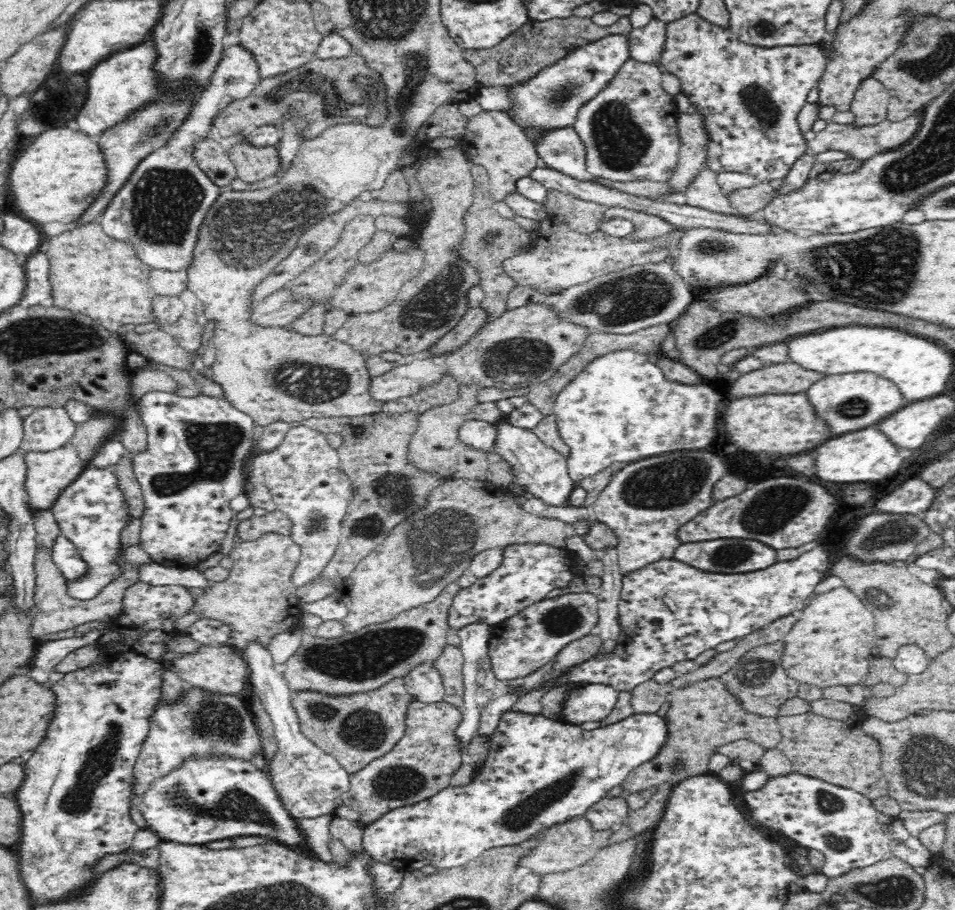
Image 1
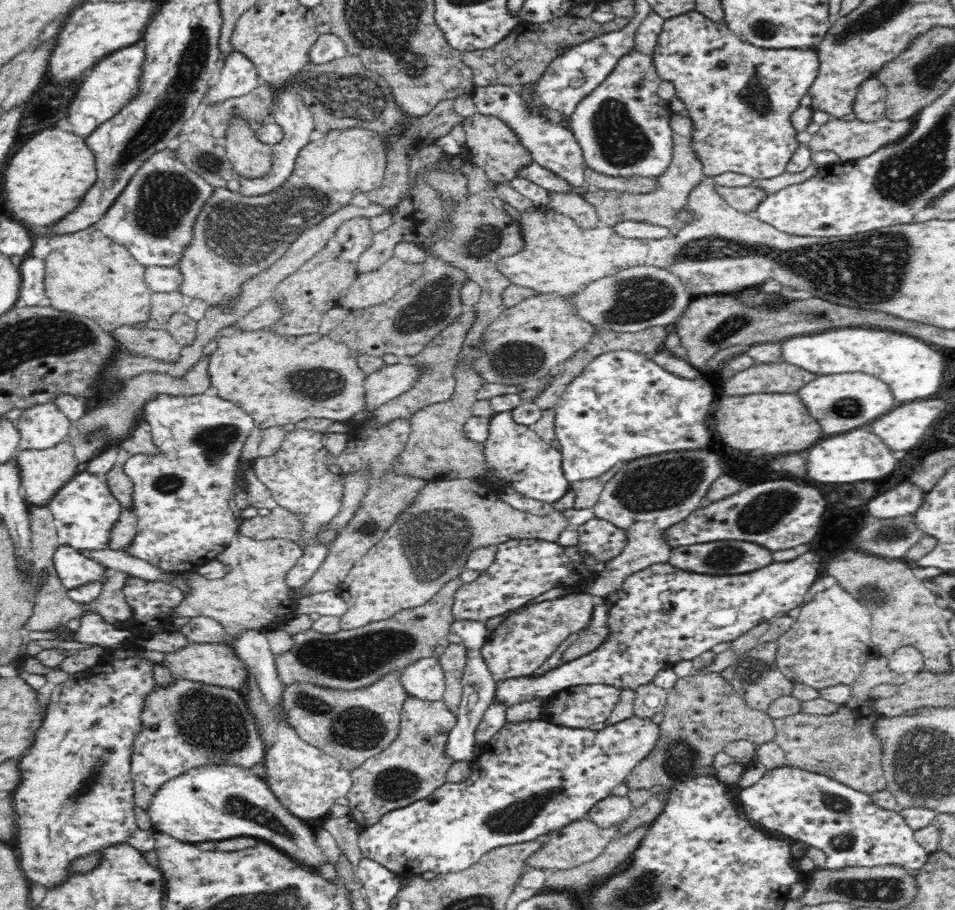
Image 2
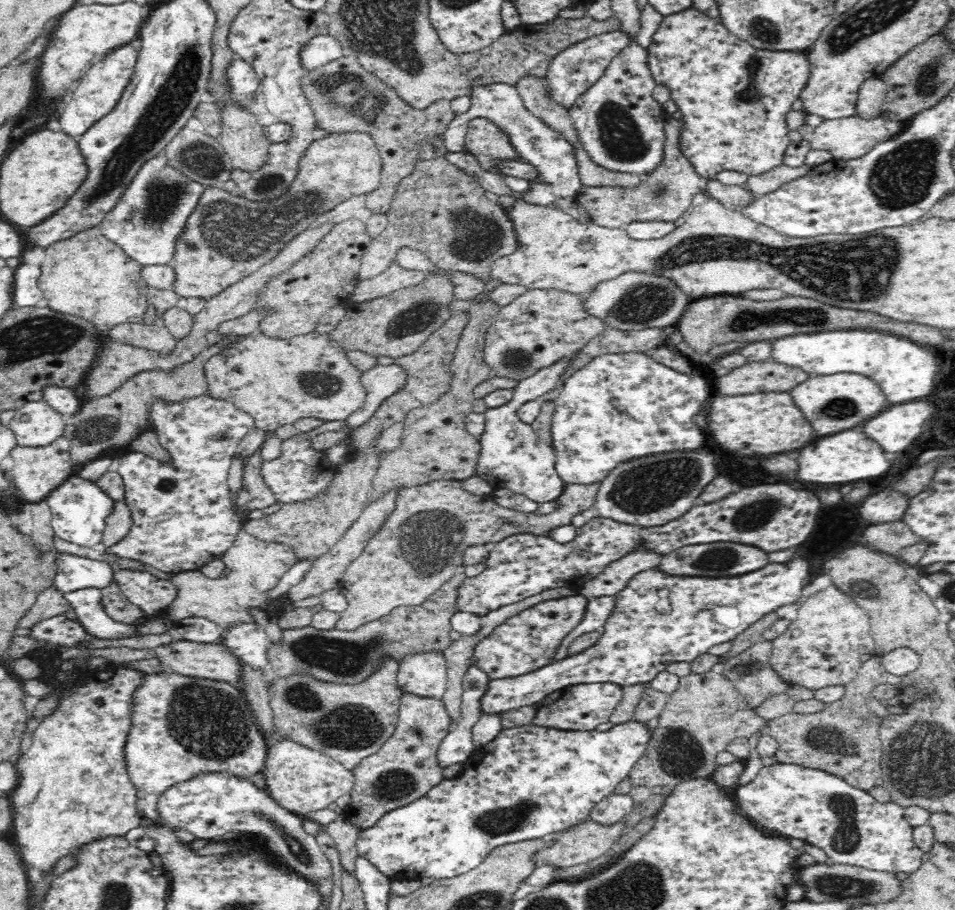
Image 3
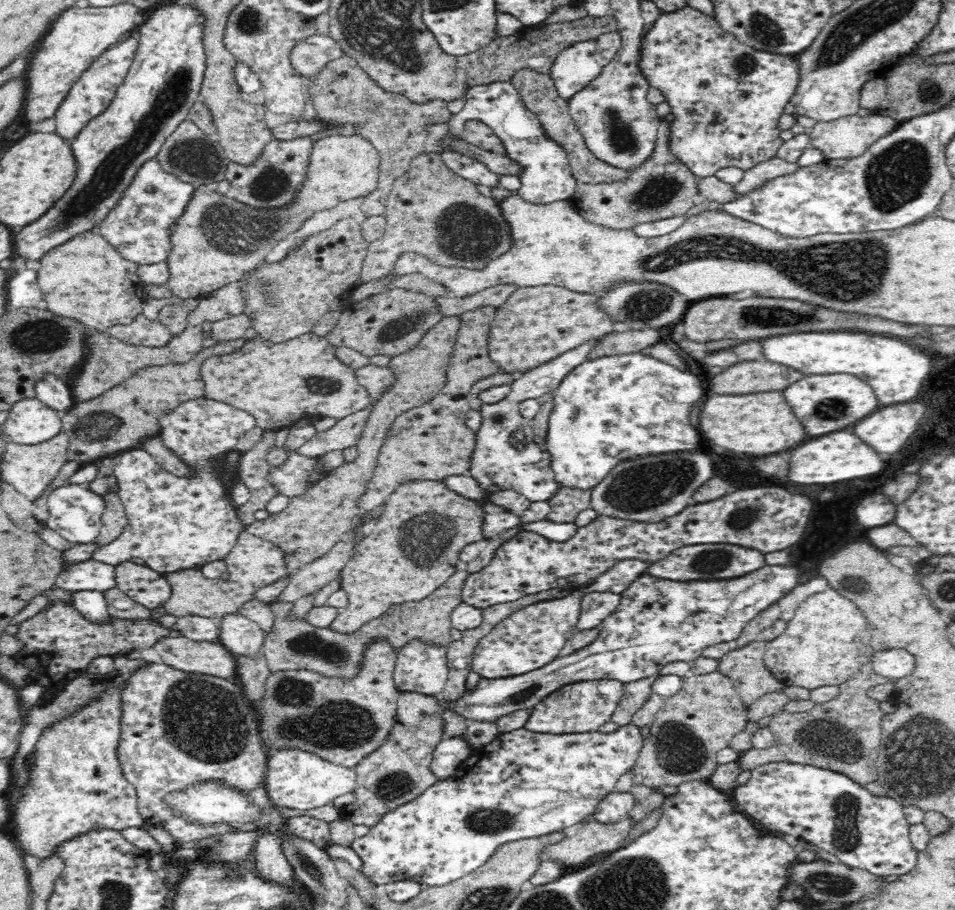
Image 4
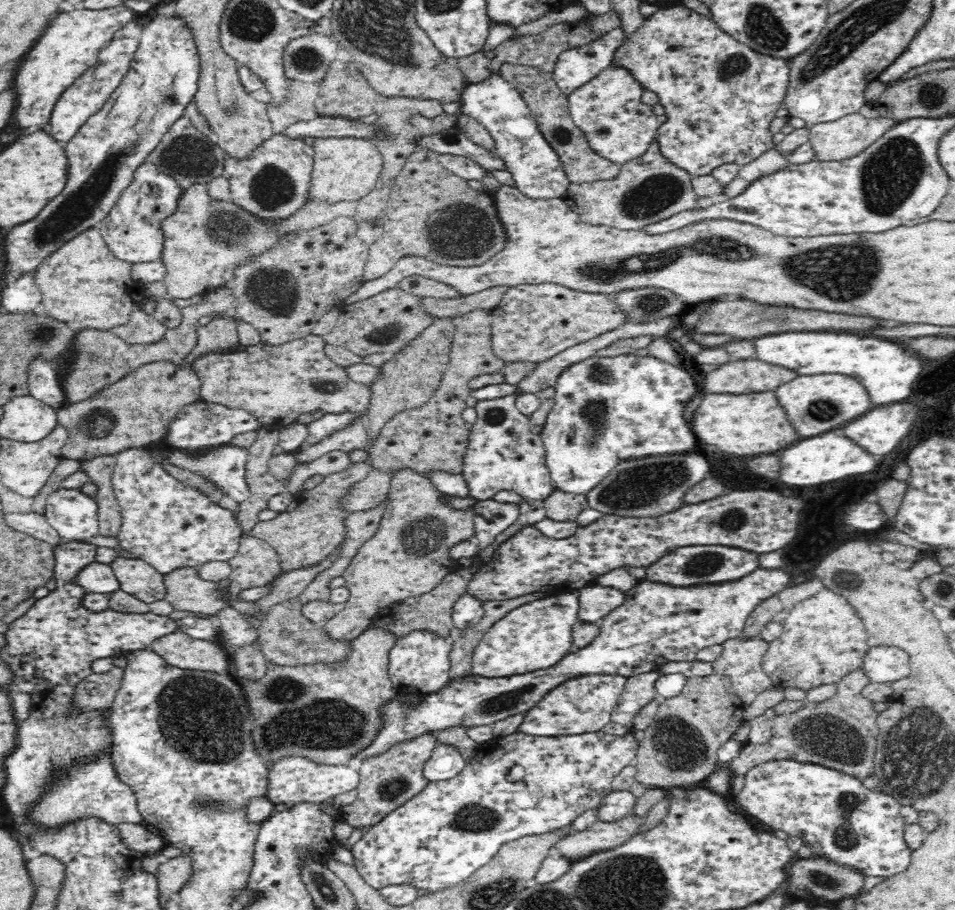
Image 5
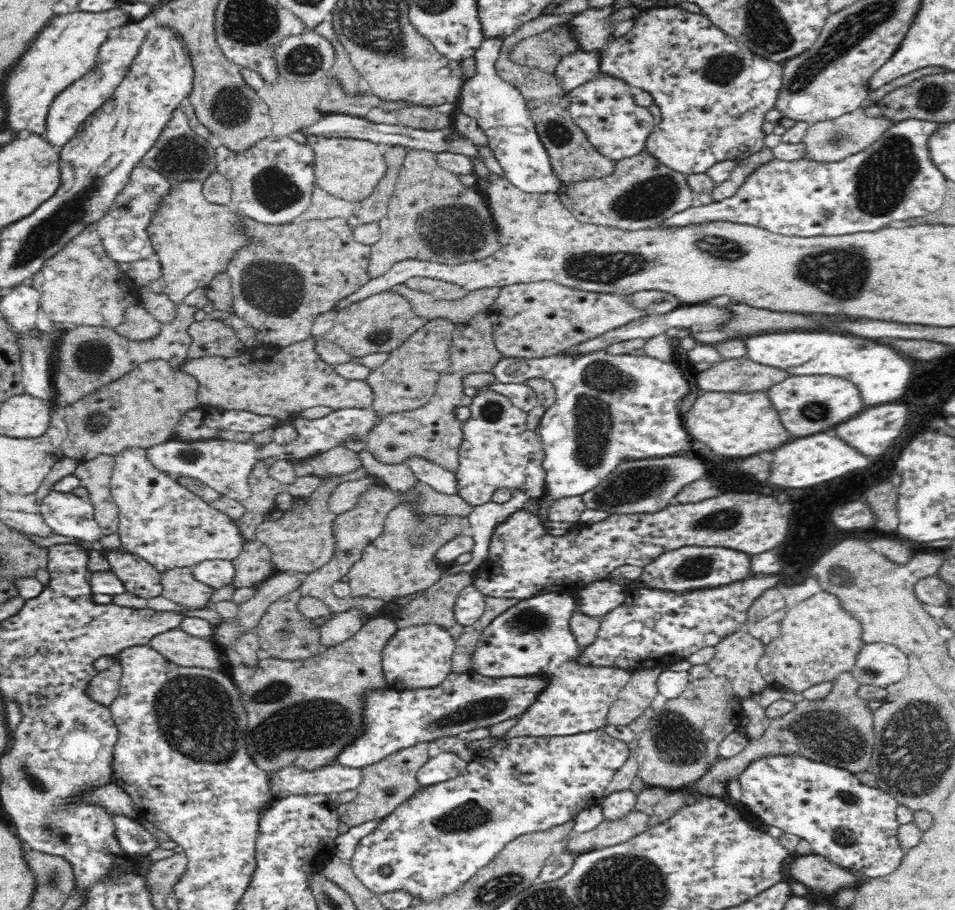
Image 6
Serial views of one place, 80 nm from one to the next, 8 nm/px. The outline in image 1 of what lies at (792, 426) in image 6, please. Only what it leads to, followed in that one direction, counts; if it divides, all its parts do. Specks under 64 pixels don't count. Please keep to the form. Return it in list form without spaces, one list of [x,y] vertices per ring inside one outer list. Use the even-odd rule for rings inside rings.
[[[870,372],[826,375],[826,378],[812,384],[806,393],[818,416],[824,418],[834,434],[846,434],[877,425],[880,418],[900,410],[905,400],[894,382]]]

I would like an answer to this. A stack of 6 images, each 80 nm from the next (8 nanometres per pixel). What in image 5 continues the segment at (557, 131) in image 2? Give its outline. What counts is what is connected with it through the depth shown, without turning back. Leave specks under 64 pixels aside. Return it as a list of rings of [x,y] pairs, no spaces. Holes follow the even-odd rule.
[[[500,75],[465,85],[460,114],[476,119],[495,140],[494,152],[504,160],[516,180],[517,189],[530,199],[563,199],[572,184],[567,179],[558,153],[544,138],[539,124],[521,94]]]

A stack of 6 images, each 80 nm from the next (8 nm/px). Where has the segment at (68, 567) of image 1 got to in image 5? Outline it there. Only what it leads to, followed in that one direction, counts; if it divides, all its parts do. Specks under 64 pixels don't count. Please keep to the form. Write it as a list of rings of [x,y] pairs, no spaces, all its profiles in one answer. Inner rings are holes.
[[[96,560],[92,564],[84,566],[74,576],[74,580],[72,581],[88,593],[108,594],[120,589],[113,568],[109,564],[100,563]]]

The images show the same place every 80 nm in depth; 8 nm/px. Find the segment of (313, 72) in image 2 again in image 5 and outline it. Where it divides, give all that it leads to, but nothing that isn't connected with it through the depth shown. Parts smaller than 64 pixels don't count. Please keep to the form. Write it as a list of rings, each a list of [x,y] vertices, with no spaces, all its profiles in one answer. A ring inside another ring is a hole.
[[[339,59],[332,60],[318,88],[319,94],[315,102],[318,116],[344,117],[355,121],[370,114],[377,116],[377,124],[374,124],[376,130],[370,140],[380,151],[383,158],[383,169],[374,190],[358,202],[358,214],[353,219],[359,223],[362,220],[380,218],[385,215],[395,178],[400,174],[408,156],[420,148],[417,144],[419,139],[416,139],[419,136],[419,130],[411,123],[411,118],[416,115],[434,118],[447,113],[442,109],[442,103],[439,100],[427,101],[406,96],[390,96],[389,98],[383,96],[363,78],[363,74],[354,64],[354,60],[350,62],[342,62]]]

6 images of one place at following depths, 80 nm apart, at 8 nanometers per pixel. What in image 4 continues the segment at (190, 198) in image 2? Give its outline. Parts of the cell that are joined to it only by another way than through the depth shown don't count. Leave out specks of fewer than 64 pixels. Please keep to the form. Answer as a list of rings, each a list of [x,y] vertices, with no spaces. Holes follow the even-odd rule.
[[[157,158],[147,160],[138,169],[115,208],[97,225],[98,231],[126,260],[139,266],[167,263],[172,252],[173,226],[186,212],[196,189],[193,184],[166,172]]]

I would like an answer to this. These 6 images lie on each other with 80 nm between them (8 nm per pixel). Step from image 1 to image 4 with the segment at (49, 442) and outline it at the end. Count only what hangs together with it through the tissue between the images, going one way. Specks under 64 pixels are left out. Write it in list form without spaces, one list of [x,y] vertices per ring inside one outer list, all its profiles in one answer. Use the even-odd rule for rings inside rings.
[[[38,398],[22,399],[9,410],[1,432],[16,444],[45,443],[63,430],[59,413]]]

